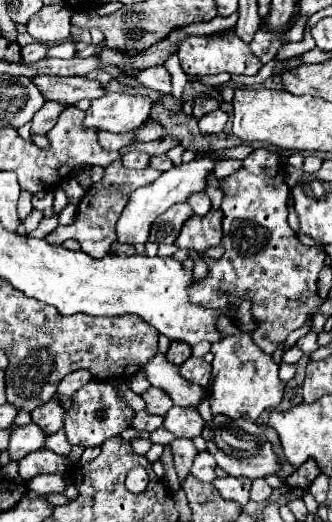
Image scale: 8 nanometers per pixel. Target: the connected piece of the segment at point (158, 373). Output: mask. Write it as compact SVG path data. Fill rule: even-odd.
M160 352L144 366L144 372L150 384L166 390L176 406L198 408L198 404L206 398L206 388L184 380L178 372L178 366L168 362Z

